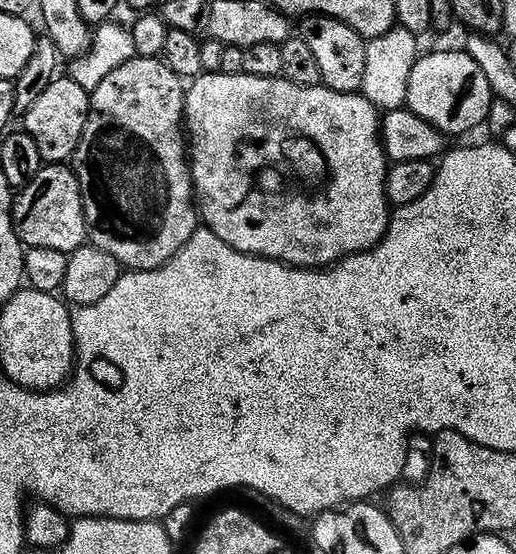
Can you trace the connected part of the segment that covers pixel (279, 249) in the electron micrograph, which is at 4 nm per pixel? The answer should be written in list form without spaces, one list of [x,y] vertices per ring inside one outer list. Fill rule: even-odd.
[[[224,71],[199,74],[200,77],[195,79],[187,91],[184,101],[182,127],[186,138],[191,181],[194,184],[196,203],[203,224],[218,233],[231,247],[239,249],[240,252],[271,259],[290,257],[290,253],[294,253],[294,249],[302,249],[302,261],[306,261],[306,257],[334,257],[334,253],[338,253],[338,249],[358,249],[358,245],[370,245],[370,241],[350,241],[350,237],[358,237],[358,233],[366,233],[366,229],[374,229],[374,237],[386,236],[388,228],[386,176],[389,173],[390,164],[387,161],[387,146],[385,142],[382,143],[382,133],[378,121],[379,110],[374,108],[370,101],[359,92],[340,93],[319,83],[305,86],[301,90],[302,105],[292,110],[290,117],[279,118],[272,115],[270,110],[264,110],[259,103],[274,104],[278,107],[288,104],[298,92],[295,83],[279,74],[254,76],[243,71],[237,71],[234,75],[228,74]]]

